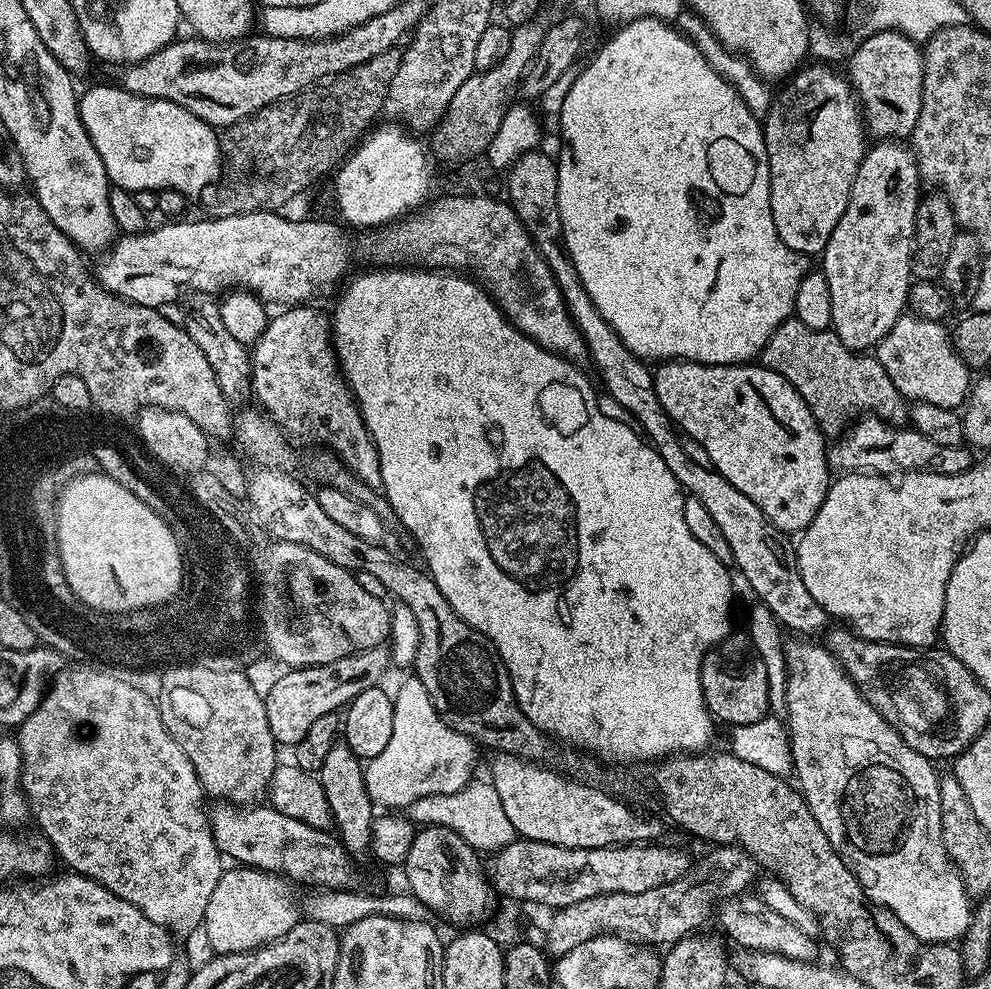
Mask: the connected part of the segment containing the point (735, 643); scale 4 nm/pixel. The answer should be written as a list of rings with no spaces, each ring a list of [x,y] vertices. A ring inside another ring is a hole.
[[[733,631],[721,644],[708,651],[702,662],[700,681],[704,705],[719,723],[720,720],[727,726],[754,723],[769,715],[766,666],[747,631]]]

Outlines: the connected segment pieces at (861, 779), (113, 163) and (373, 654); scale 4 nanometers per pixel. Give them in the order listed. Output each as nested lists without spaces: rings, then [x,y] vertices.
[[[792,638],[792,641],[787,641],[784,651],[784,665],[787,668],[788,681],[786,682],[786,698],[784,699],[784,707],[786,709],[786,727],[788,733],[789,746],[792,748],[792,766],[794,769],[794,777],[796,776],[795,783],[798,785],[798,791],[801,796],[803,796],[804,801],[810,806],[810,810],[814,814],[814,818],[818,822],[818,826],[822,826],[822,834],[826,834],[826,838],[830,838],[830,846],[834,846],[834,850],[838,855],[848,863],[848,868],[856,875],[856,881],[864,888],[864,893],[868,895],[869,901],[873,905],[885,908],[886,911],[892,912],[894,918],[898,918],[898,922],[902,922],[902,926],[906,926],[906,930],[910,930],[910,934],[914,934],[914,938],[918,938],[924,944],[952,944],[953,942],[963,941],[964,935],[967,933],[967,928],[971,924],[974,900],[970,895],[967,888],[964,886],[964,877],[960,875],[960,869],[956,867],[948,858],[948,851],[944,845],[944,835],[942,834],[942,806],[940,805],[940,776],[938,772],[935,772],[933,761],[928,760],[922,754],[918,754],[918,750],[914,750],[905,742],[900,736],[900,731],[896,729],[895,726],[891,724],[886,716],[884,716],[880,711],[874,706],[870,706],[870,702],[864,697],[863,691],[857,686],[850,677],[844,673],[844,668],[839,659],[827,647],[821,646],[819,648],[816,642],[809,642],[804,638]]]
[[[96,84],[88,93],[79,97],[82,126],[94,142],[94,150],[106,166],[109,181],[115,187],[130,193],[138,191],[163,192],[164,189],[178,190],[183,196],[195,198],[203,188],[208,188],[222,176],[222,153],[217,129],[182,106],[169,100],[151,100],[145,96],[135,96],[119,86],[111,88],[108,84]]]
[[[381,646],[355,652],[353,656],[338,658],[316,668],[285,671],[285,676],[278,677],[273,682],[272,689],[263,693],[266,722],[270,722],[270,734],[274,734],[277,745],[299,744],[308,735],[308,731],[328,718],[331,712],[339,713],[351,704],[355,696],[362,694],[367,688],[377,687],[387,668],[390,668],[390,652],[387,647]]]

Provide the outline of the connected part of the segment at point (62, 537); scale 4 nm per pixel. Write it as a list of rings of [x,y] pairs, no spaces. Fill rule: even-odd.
[[[97,474],[82,476],[73,480],[69,487],[61,493],[57,501],[56,528],[58,548],[62,552],[66,563],[64,568],[66,582],[69,584],[73,594],[85,607],[92,608],[98,613],[127,614],[147,609],[159,609],[161,606],[175,601],[181,595],[180,587],[184,584],[184,576],[186,577],[186,561],[181,552],[179,542],[176,540],[176,534],[169,528],[169,521],[161,513],[156,512],[150,506],[146,506],[138,498],[134,498],[134,494],[130,494],[130,490],[118,486],[118,482],[114,482],[109,476]]]

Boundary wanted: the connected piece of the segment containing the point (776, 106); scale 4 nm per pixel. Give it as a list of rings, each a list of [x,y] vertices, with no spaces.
[[[816,62],[813,65],[813,68],[801,67],[783,85],[785,88],[775,93],[770,110],[762,118],[770,170],[770,210],[774,218],[772,229],[778,230],[781,245],[789,253],[801,257],[819,257],[826,242],[830,242],[830,234],[834,234],[852,197],[858,166],[863,162],[866,151],[866,129],[851,83],[841,73],[840,77],[838,73],[831,72],[827,63]]]

